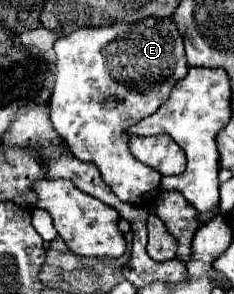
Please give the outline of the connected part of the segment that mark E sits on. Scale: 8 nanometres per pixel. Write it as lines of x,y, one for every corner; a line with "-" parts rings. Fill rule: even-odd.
145,18
137,24
117,22
111,26
87,26
75,30
69,36
59,38
55,42
55,54
57,54
57,74
51,94
51,122
57,134
69,144
71,152
79,160
93,162
99,168
101,178
121,202
143,206
147,192
159,192
161,176
155,168
143,164
131,154
127,130
139,120
155,114
157,108
165,104
175,84
187,76
189,64
185,58
183,36
177,24
171,18
165,20
-
111,98
121,98
121,102
115,108
109,108
105,104

